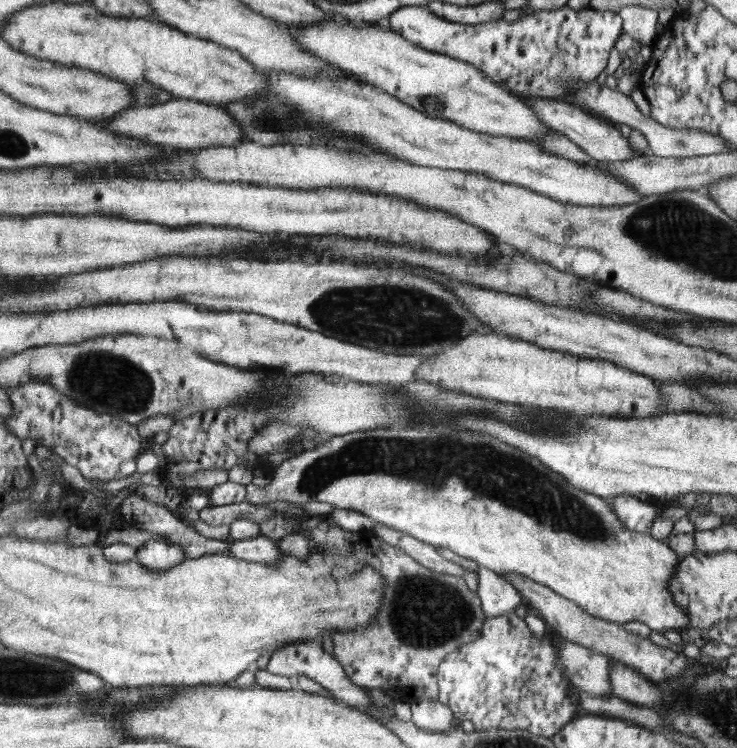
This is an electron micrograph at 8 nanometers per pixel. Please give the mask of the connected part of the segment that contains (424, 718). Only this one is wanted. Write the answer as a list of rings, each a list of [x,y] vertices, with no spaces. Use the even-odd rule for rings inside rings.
[[[419,701],[411,706],[412,722],[420,728],[434,732],[446,732],[459,726],[449,706],[440,701]]]

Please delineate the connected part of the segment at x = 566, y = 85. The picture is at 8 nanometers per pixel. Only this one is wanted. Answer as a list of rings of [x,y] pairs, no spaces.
[[[567,5],[549,11],[535,11],[532,15],[524,15],[516,22],[490,21],[474,25],[446,21],[430,12],[426,6],[402,7],[387,18],[394,33],[411,41],[420,48],[430,52],[442,53],[456,60],[474,64],[486,73],[486,76],[500,83],[506,81],[510,93],[521,97],[533,96],[541,99],[561,99],[572,92],[574,83],[596,81],[597,76],[605,70],[609,54],[620,34],[623,32],[622,18],[618,12],[598,11],[591,8],[574,10]]]

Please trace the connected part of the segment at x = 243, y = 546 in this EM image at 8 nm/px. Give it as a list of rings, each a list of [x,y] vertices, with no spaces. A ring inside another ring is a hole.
[[[260,534],[251,539],[234,541],[229,546],[229,554],[238,557],[240,560],[250,562],[275,563],[284,556],[284,553],[280,552],[277,545],[278,541]]]

